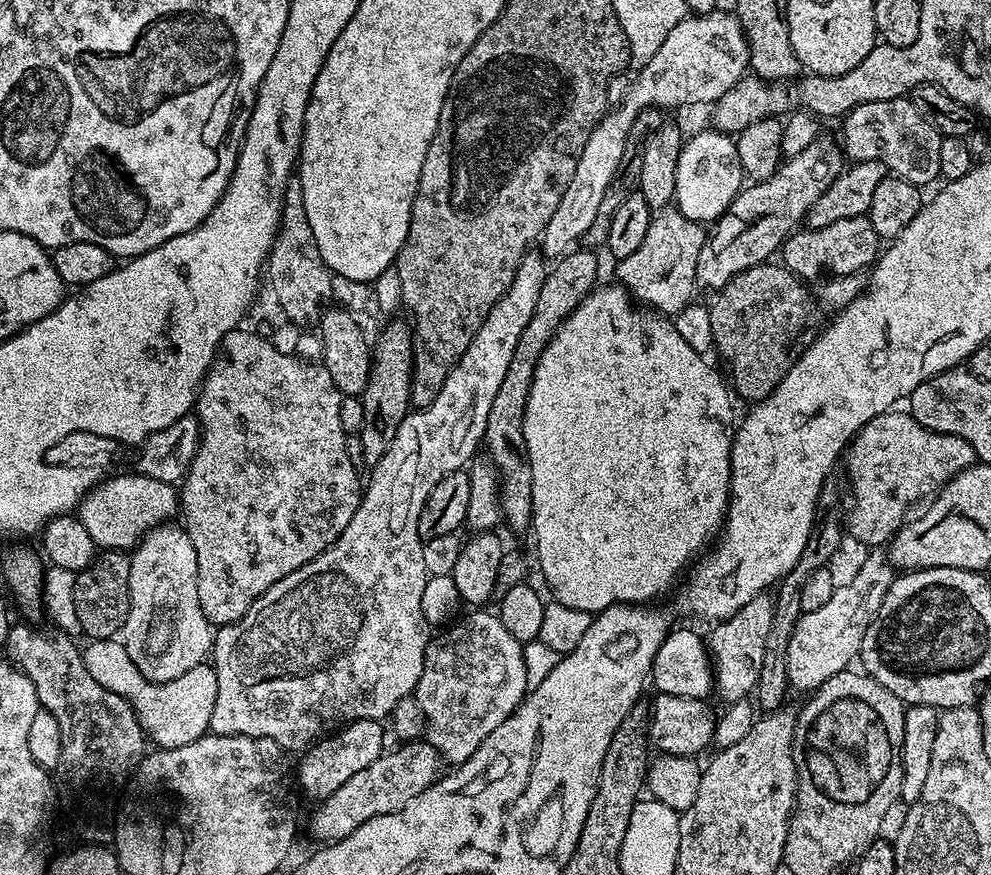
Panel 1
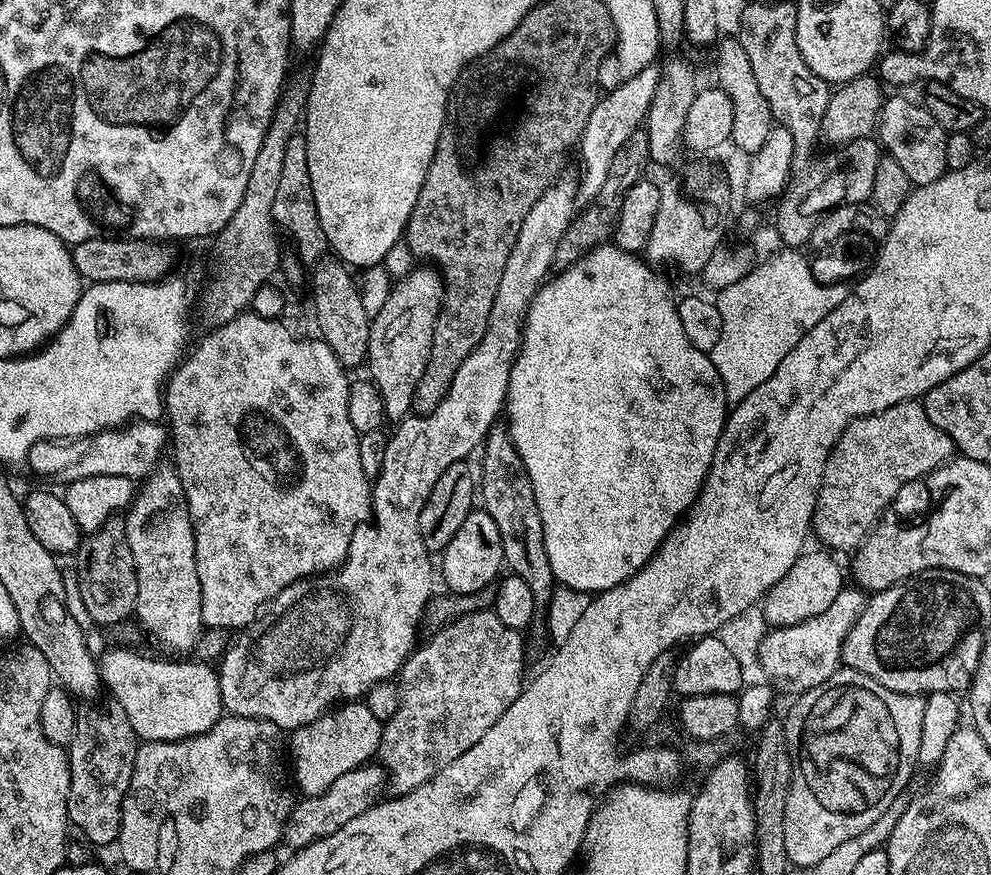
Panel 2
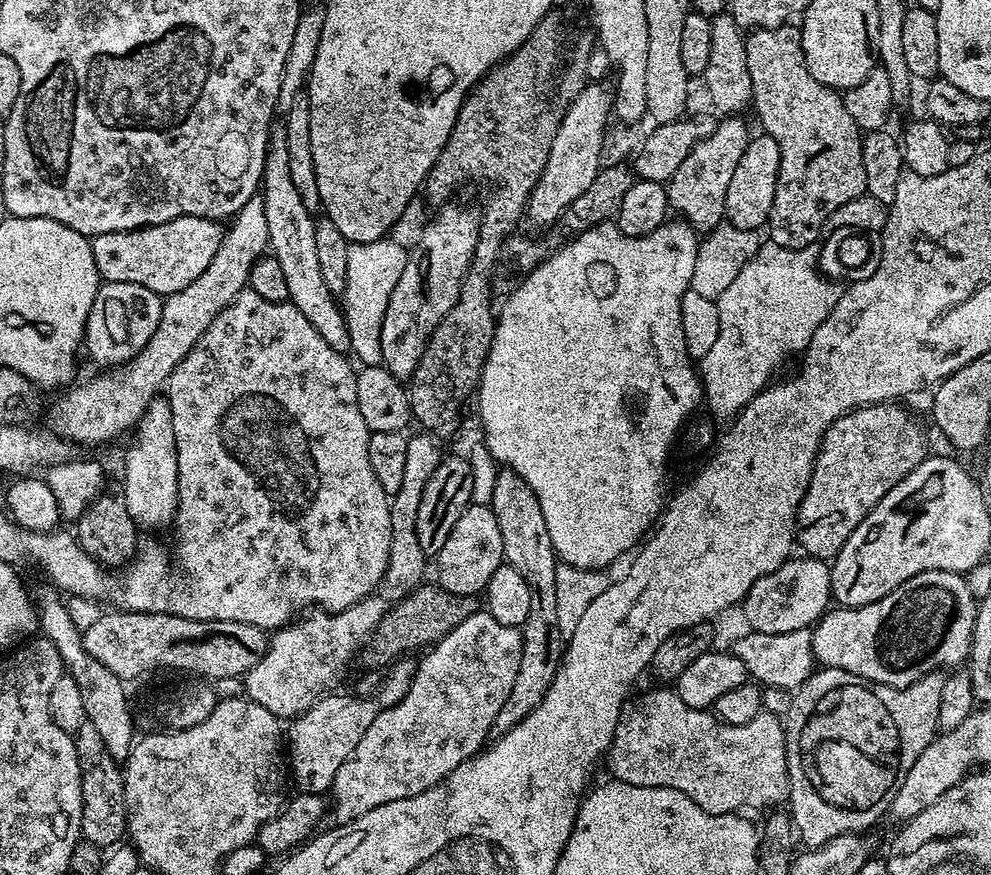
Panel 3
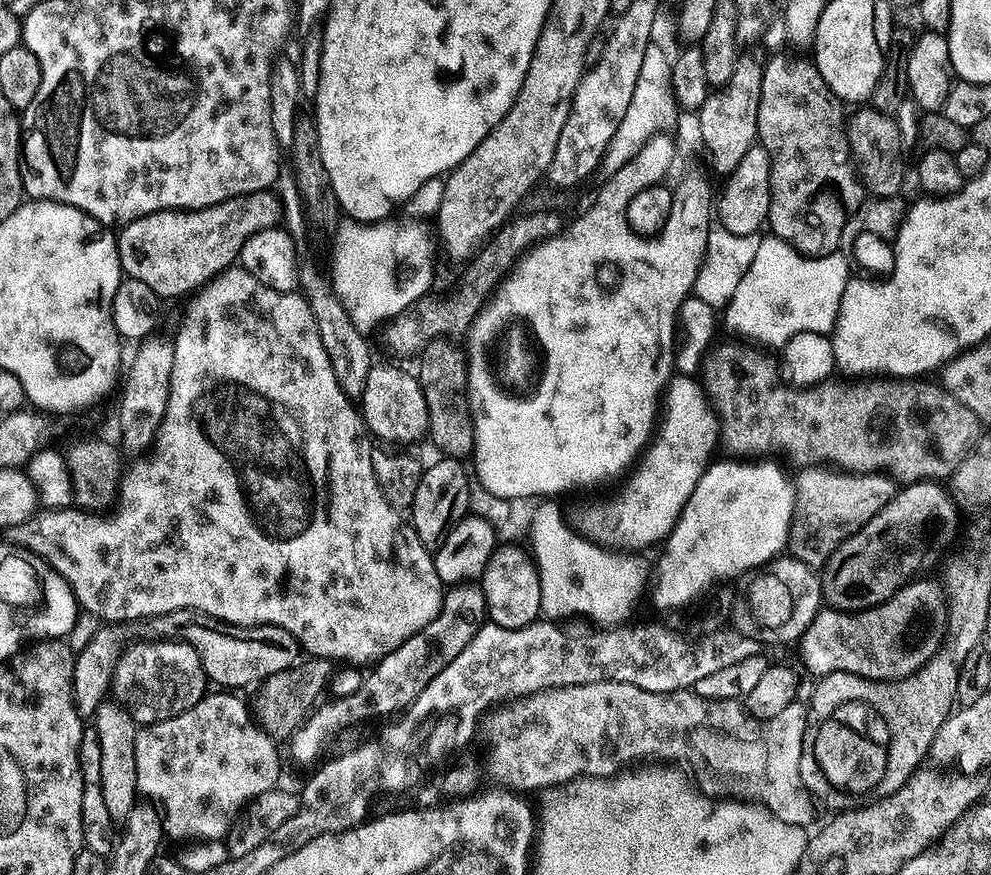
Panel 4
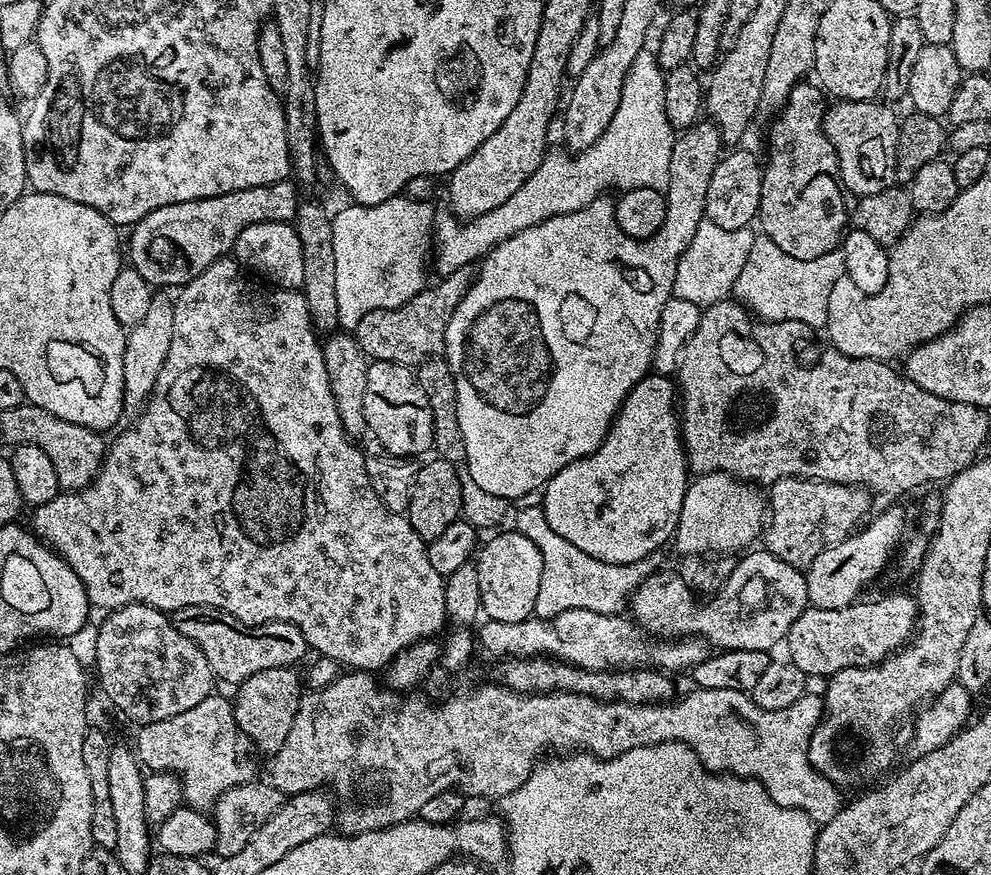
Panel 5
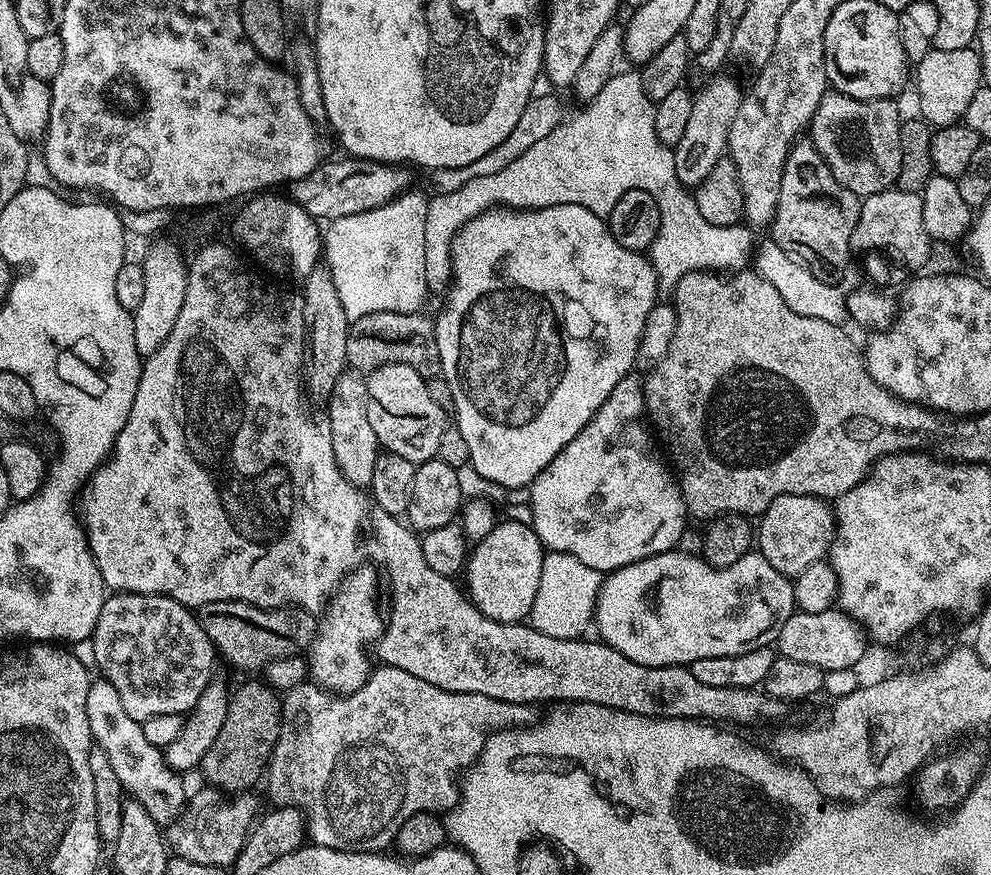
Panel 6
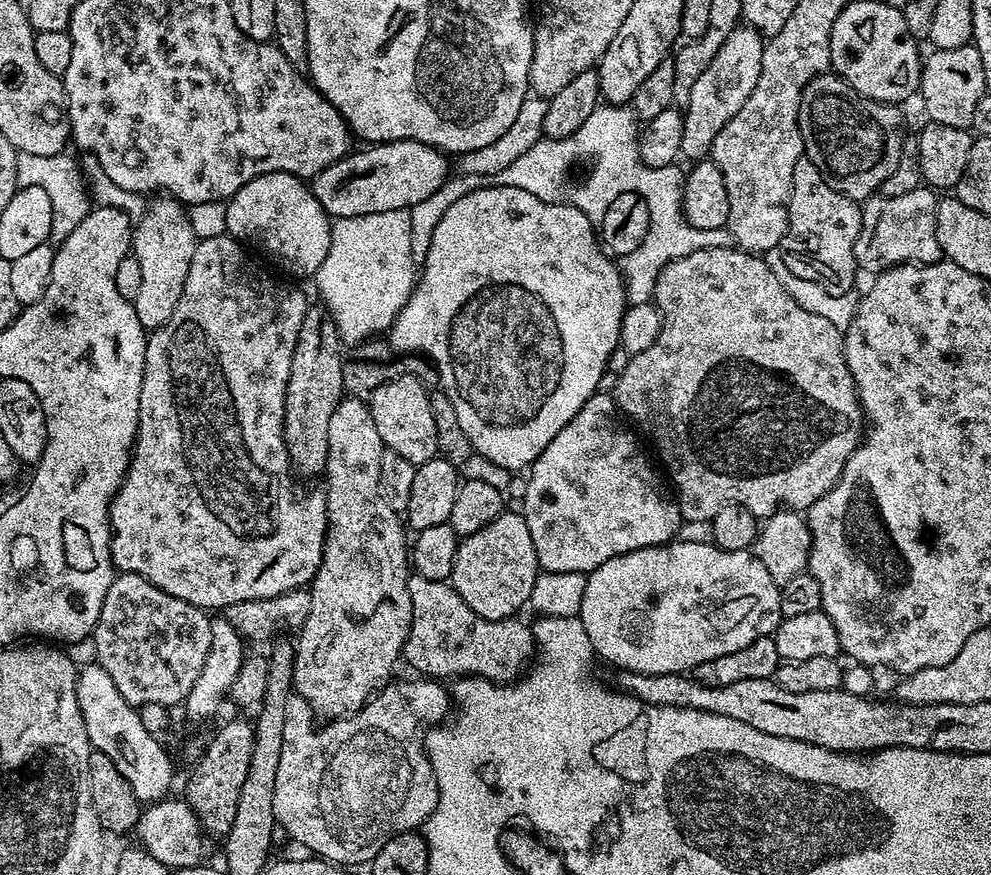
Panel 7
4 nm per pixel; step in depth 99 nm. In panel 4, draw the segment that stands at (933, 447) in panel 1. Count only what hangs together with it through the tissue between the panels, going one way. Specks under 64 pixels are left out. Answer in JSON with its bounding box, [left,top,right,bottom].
[786,463,898,570]

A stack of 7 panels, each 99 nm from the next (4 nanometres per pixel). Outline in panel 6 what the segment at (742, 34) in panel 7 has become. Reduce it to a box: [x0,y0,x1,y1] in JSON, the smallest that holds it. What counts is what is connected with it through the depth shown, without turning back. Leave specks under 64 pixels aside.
[674,75,742,190]

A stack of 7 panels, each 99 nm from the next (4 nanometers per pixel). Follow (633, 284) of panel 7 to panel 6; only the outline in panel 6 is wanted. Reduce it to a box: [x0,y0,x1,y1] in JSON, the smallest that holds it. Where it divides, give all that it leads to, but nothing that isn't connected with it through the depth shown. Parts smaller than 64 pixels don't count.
[650,147,754,297]

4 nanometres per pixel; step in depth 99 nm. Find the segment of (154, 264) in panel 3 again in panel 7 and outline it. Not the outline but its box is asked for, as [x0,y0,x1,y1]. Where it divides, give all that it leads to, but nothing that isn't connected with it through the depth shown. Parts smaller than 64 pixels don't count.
[311,140,450,220]

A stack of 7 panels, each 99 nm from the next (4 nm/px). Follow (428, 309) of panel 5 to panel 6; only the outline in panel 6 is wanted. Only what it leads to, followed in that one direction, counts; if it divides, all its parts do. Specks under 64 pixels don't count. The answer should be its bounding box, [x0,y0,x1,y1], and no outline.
[346,312,446,378]

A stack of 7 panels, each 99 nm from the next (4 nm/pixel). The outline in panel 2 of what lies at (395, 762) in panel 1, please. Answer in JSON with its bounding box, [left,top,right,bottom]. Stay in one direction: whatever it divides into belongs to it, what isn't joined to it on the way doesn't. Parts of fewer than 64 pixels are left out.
[283,763,386,849]

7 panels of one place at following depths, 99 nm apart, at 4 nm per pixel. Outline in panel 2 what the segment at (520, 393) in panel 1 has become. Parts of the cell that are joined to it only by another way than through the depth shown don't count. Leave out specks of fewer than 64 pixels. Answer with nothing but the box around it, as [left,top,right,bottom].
[478,423,556,611]

